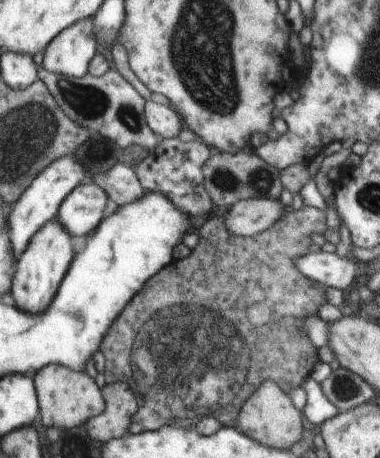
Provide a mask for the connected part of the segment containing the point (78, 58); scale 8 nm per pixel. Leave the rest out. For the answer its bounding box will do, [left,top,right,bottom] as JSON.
[43,18,99,78]

